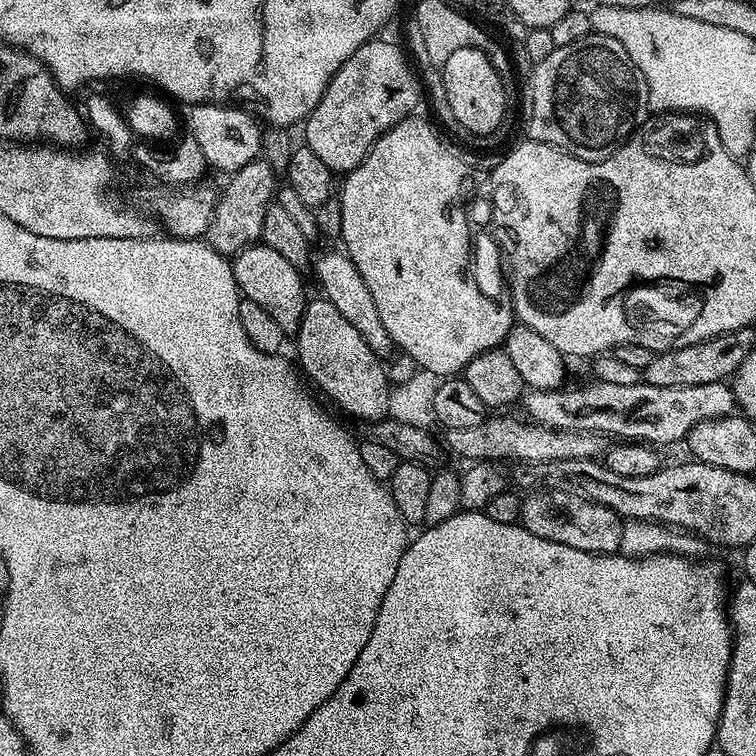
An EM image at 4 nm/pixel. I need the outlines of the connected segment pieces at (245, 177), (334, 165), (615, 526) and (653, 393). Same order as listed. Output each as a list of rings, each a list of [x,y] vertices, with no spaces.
[[[258,158],[242,170],[231,173],[227,177],[228,185],[219,193],[212,225],[208,227],[206,239],[214,250],[229,258],[236,255],[250,244],[260,240],[262,234],[262,218],[266,218],[266,210],[274,200],[274,189],[278,184],[278,174],[267,160]]]
[[[373,38],[368,40],[334,74],[334,78],[326,86],[318,106],[303,121],[304,128],[303,143],[314,154],[318,154],[321,162],[326,162],[326,166],[334,174],[347,174],[353,172],[356,167],[364,161],[368,151],[398,122],[413,115],[417,111],[416,103],[422,100],[422,84],[414,73],[408,69],[408,64],[404,61],[404,56],[388,40]]]
[[[541,490],[533,496],[524,496],[520,509],[522,527],[538,538],[574,546],[574,550],[593,552],[599,556],[620,551],[625,521],[606,505],[598,504],[583,495],[567,496],[564,490]]]
[[[596,380],[591,382],[586,388],[572,388],[569,392],[565,390],[542,390],[541,392],[532,390],[523,397],[522,405],[524,404],[523,415],[527,417],[531,423],[542,424],[546,428],[557,428],[559,432],[590,432],[593,434],[599,434],[605,438],[615,438],[620,442],[639,442],[649,446],[660,446],[656,444],[676,444],[687,437],[690,430],[694,430],[694,426],[698,426],[698,422],[706,422],[707,420],[717,420],[723,416],[731,416],[737,411],[738,405],[736,403],[736,395],[732,393],[731,387],[724,382],[710,382],[709,384],[703,384],[702,386],[654,386],[653,384],[639,383],[634,386],[617,386],[611,382],[602,382]]]

